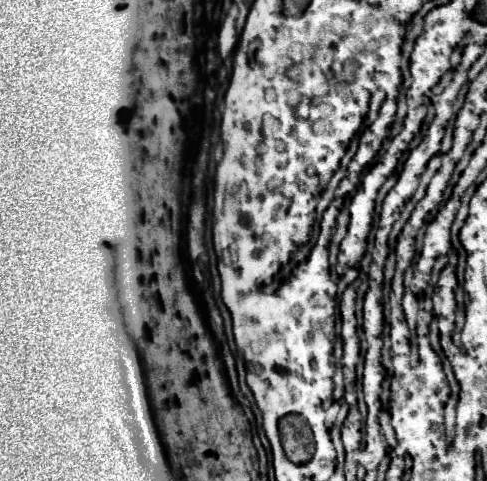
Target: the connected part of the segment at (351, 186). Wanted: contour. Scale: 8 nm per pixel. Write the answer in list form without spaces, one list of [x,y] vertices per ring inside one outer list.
[[[353,172],[346,176],[338,186],[338,195],[346,196],[356,189],[357,182],[359,181],[357,174]]]

